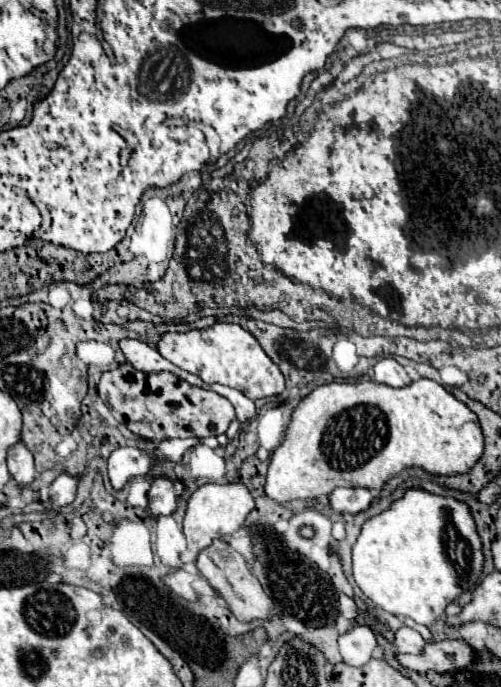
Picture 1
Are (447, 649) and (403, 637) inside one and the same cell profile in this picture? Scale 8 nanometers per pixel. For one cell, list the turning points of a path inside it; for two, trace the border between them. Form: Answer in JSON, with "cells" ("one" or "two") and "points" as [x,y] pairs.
{"cells":"two","points":[[398,654],[421,655],[424,652],[424,647],[426,643]]}

